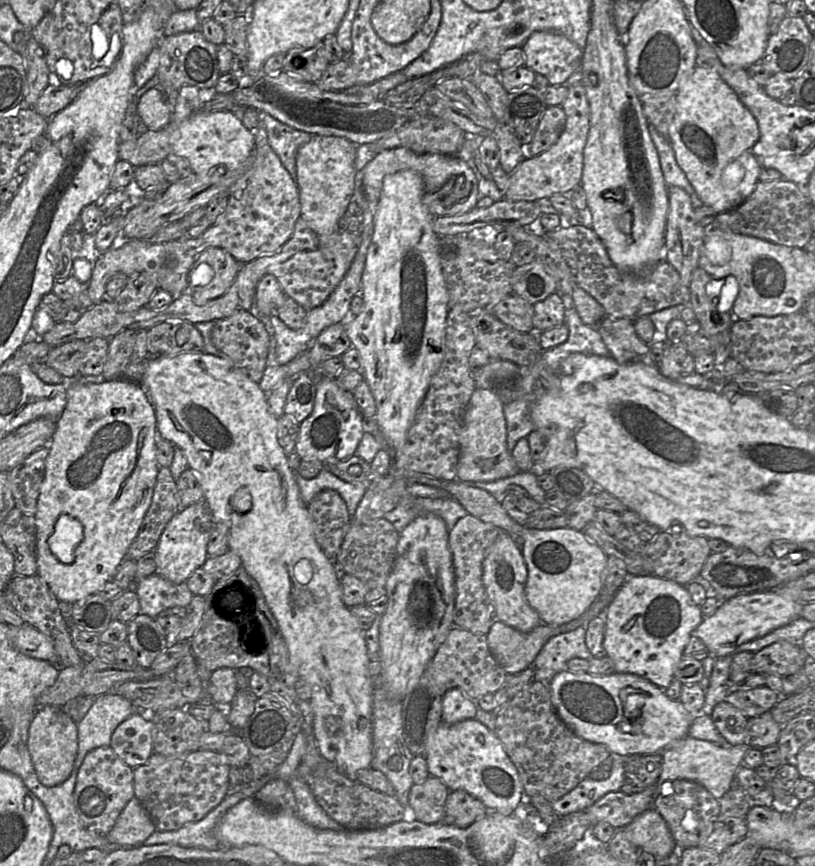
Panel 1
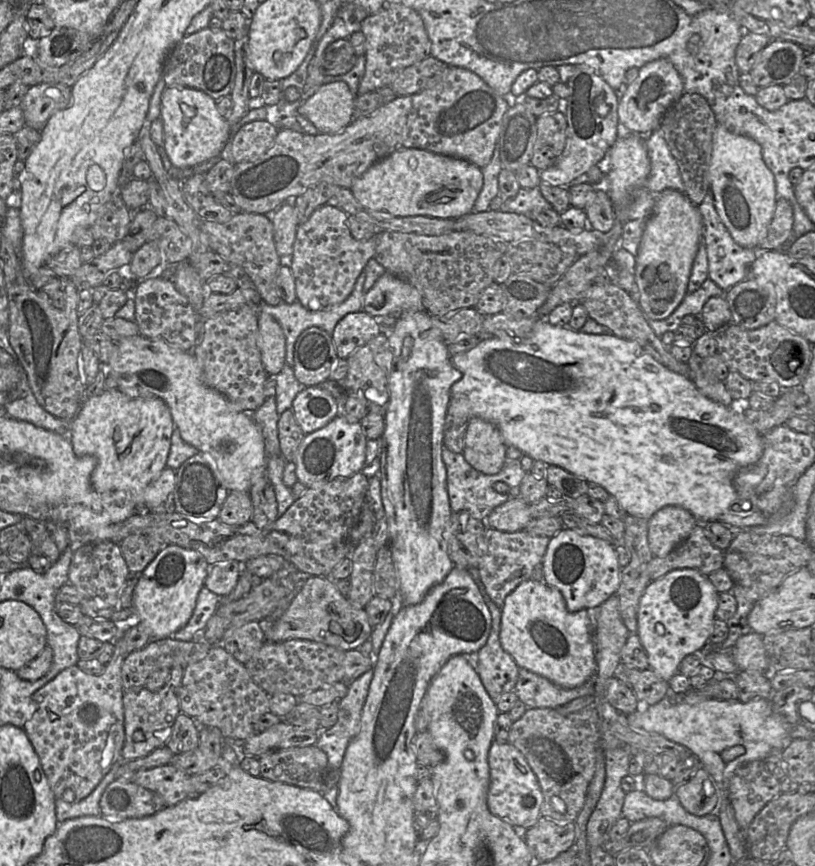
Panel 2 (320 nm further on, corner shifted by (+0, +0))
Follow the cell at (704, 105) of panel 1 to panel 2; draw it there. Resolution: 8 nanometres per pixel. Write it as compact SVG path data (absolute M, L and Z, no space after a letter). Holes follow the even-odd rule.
M718 124L713 134L709 182L716 211L734 241L745 248L759 248L768 234L778 199L774 174L764 162L761 146Z

